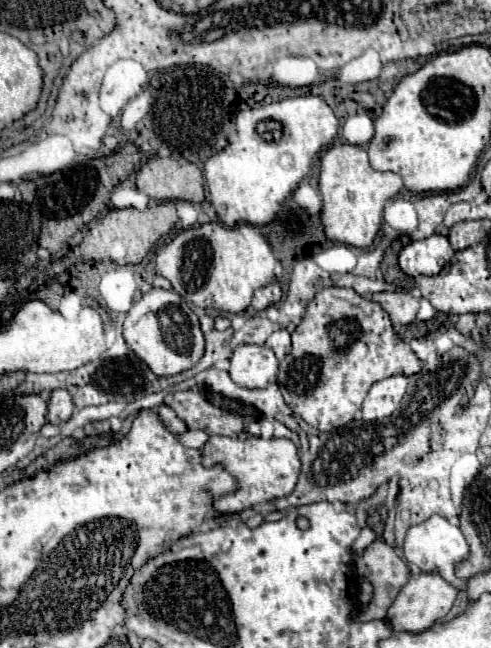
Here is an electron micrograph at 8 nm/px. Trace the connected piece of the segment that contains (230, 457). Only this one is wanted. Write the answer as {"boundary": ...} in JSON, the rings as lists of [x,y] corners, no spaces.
{"boundary":[[[211,436],[205,446],[203,446],[203,464],[213,466],[221,464],[235,480],[237,480],[237,490],[213,498],[213,506],[219,514],[235,514],[241,512],[253,504],[259,502],[271,502],[275,498],[289,496],[297,484],[299,470],[301,470],[301,460],[297,456],[297,448],[291,440],[287,438],[227,438],[227,436]]]}

